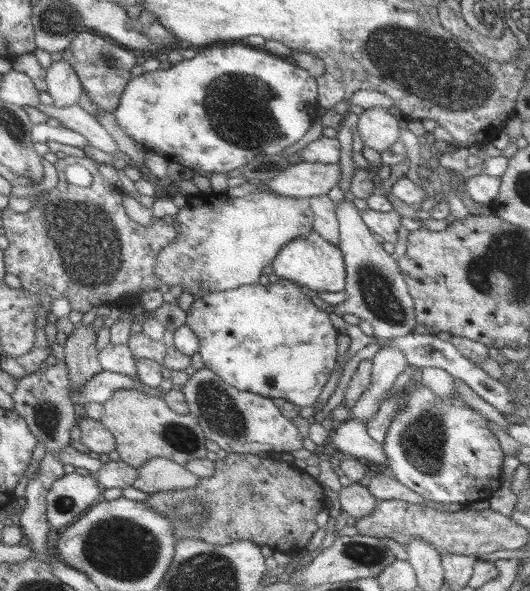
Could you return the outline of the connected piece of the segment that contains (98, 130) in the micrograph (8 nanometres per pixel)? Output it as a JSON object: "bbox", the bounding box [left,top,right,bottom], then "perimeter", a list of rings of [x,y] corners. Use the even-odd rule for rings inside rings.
{"bbox":[37,103,119,155],"perimeter":[[[39,103],[37,109],[49,118],[58,120],[63,127],[84,136],[88,140],[88,146],[93,146],[107,154],[119,155],[113,137],[105,130],[98,118],[78,105],[55,108],[55,106]]]}

